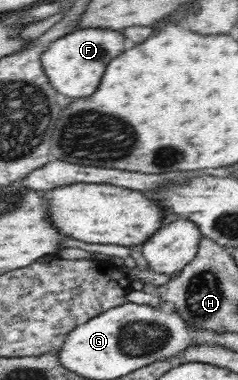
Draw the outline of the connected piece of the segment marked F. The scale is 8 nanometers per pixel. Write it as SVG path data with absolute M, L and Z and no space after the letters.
M84 28L76 30L64 38L58 38L50 44L50 48L42 54L42 66L50 84L70 98L86 98L94 94L100 84L100 78L106 70L106 64L126 50L124 33L120 30L106 30L106 28Z

